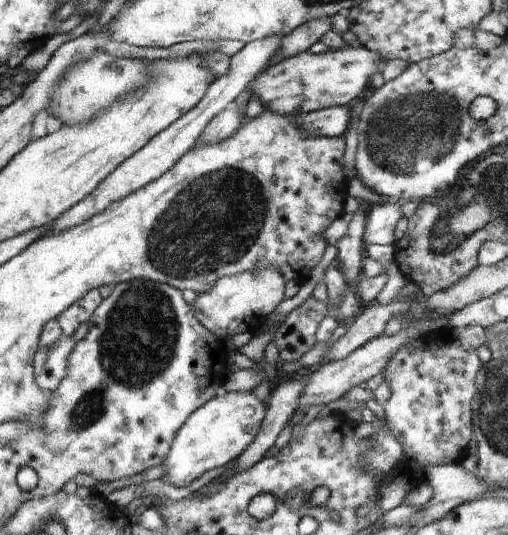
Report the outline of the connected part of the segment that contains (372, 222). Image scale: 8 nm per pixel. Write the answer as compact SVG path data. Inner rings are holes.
M382 202L368 206L367 219L365 220L364 243L392 245L394 228L401 218L404 218L399 202Z

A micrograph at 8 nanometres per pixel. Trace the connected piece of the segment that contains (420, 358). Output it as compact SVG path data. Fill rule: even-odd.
M470 325L467 327L451 327L451 328L440 328L438 332L433 332L430 335L424 335L424 340L412 340L408 344L404 344L402 348L398 349L396 354L390 359L390 362L387 362L387 365L384 367L384 380L388 382L390 386L390 398L382 404L380 410L382 410L384 415L384 422L390 428L390 432L396 436L396 440L400 442L403 448L404 458L412 458L418 464L426 465L449 465L452 462L460 461L465 457L467 453L468 442L470 442L471 437L473 436L473 416L472 416L472 400L476 395L476 376L478 371L483 365L480 362L478 356L478 348L484 346L486 342L485 329L480 325Z

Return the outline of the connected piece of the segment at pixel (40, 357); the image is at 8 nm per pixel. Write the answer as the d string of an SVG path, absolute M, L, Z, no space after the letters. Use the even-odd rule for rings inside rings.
M62 335L56 345L37 350L34 359L35 381L44 391L54 392L60 380L66 376L68 358L76 342L71 336Z

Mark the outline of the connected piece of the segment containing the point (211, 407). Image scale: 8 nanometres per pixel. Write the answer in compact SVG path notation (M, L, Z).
M251 390L223 391L194 410L176 433L162 464L164 474L168 476L168 484L176 488L186 487L204 472L236 460L258 434L266 409L266 403L260 402Z

